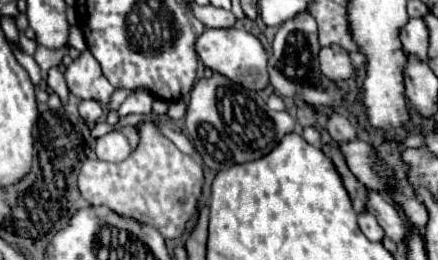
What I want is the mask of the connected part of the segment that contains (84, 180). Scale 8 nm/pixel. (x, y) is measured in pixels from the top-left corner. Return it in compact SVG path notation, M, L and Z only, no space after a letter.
M151 120L139 128L139 146L127 160L119 164L85 160L79 170L79 190L91 206L107 206L119 216L155 226L163 238L179 238L185 232L187 222L197 214L203 184L203 168L165 138Z

